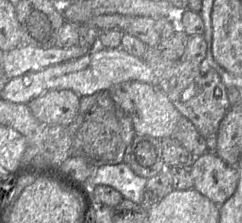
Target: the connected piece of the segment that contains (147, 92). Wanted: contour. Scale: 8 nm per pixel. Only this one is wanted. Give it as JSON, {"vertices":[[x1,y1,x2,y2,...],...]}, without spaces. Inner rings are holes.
{"vertices":[[126,81,114,85,108,93,117,107,130,117,138,135,149,135,158,139,171,137,182,116,167,95,156,85]]}

